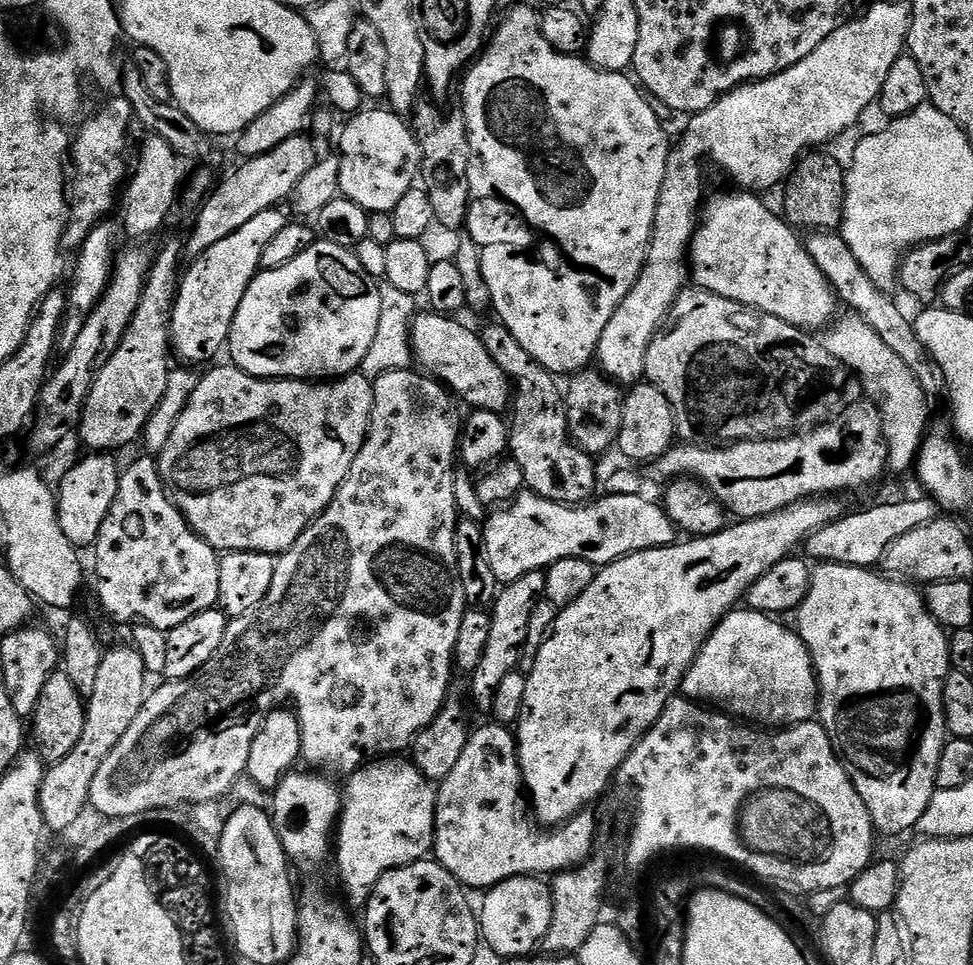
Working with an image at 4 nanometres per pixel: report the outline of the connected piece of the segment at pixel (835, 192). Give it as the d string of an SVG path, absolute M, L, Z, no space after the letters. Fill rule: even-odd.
M809 150L796 162L792 169L792 175L784 181L782 193L784 192L783 219L787 220L793 228L803 230L805 233L832 232L839 229L844 222L844 195L846 186L844 177L846 175L845 165L839 164L832 156L827 156L824 150Z

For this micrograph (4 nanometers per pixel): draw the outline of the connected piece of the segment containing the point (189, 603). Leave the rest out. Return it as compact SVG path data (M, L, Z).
M151 455L136 458L131 465L120 472L117 497L102 522L100 536L94 545L96 552L96 596L108 616L122 623L149 624L168 633L170 629L182 626L186 618L216 608L220 602L218 594L218 570L220 556L188 524L183 514L168 497L160 477L159 463Z

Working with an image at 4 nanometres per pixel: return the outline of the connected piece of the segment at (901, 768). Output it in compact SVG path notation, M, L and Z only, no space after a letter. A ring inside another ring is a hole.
M817 563L811 571L812 577L809 580L808 593L794 613L794 619L796 619L794 628L800 641L808 648L812 659L812 671L816 675L818 689L818 722L826 730L834 754L842 762L846 774L852 779L852 784L858 790L872 819L873 829L877 833L885 832L888 836L896 836L899 832L909 831L911 833L915 829L918 818L922 818L922 814L926 814L926 806L930 806L930 798L938 790L936 786L938 758L942 758L942 750L949 739L946 718L942 710L942 686L950 671L949 633L941 628L940 623L929 614L921 589L911 583L893 578L888 574L881 574L870 568L851 568L841 564Z

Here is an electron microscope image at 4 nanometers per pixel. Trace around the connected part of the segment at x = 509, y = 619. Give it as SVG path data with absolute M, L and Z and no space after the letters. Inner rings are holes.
M531 572L522 574L514 582L503 585L499 589L499 595L490 608L492 618L492 629L490 639L486 641L486 654L482 654L482 662L470 674L472 680L472 700L471 703L484 711L484 714L491 713L494 693L498 691L498 686L502 683L502 678L506 674L517 671L520 667L520 651L526 642L526 630L530 626L530 614L538 602L545 599L546 578L544 572Z

